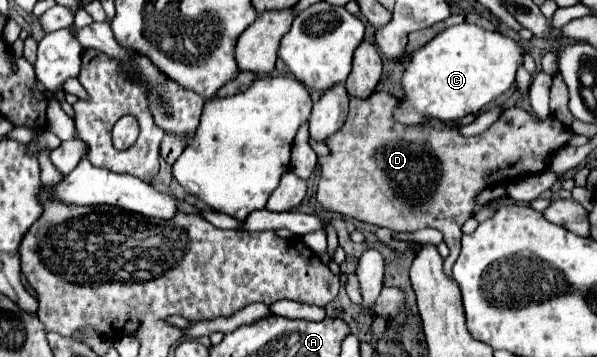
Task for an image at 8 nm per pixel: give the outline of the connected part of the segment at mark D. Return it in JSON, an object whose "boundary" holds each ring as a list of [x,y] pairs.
{"boundary":[[[373,92],[371,100],[351,100],[349,118],[331,140],[325,140],[331,154],[319,158],[321,178],[317,186],[317,202],[331,212],[349,216],[361,222],[389,228],[393,232],[413,232],[421,228],[437,228],[443,232],[445,244],[449,246],[449,256],[445,258],[445,270],[451,274],[451,268],[461,252],[461,226],[473,214],[475,196],[483,188],[507,186],[523,174],[537,174],[545,170],[553,152],[567,144],[573,132],[559,124],[553,116],[547,120],[535,120],[523,108],[505,110],[489,130],[479,136],[465,138],[457,134],[453,126],[435,124],[429,118],[419,126],[405,126],[395,118],[399,100],[387,92]]]}

